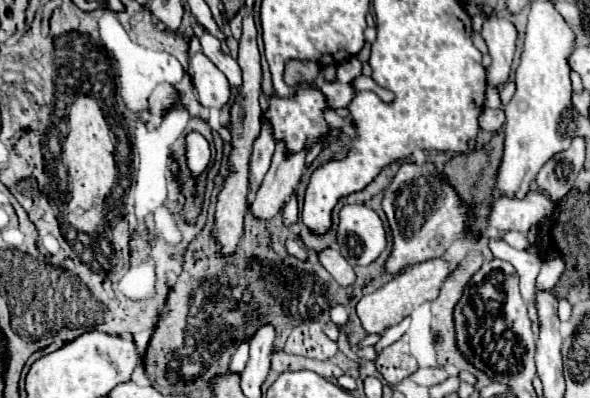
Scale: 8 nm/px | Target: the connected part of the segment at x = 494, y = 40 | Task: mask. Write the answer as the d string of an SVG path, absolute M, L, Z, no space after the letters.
M484 20L482 26L482 38L488 44L492 64L488 66L488 82L498 86L508 80L510 66L516 52L516 40L518 32L516 26L510 20Z

